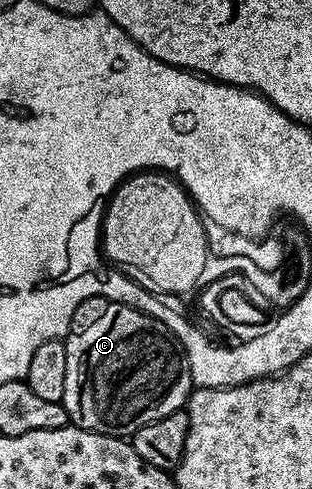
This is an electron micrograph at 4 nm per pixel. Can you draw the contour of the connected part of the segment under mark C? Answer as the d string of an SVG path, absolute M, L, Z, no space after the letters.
M89 298L76 308L76 312L70 321L70 332L64 339L68 352L68 373L64 376L64 396L62 407L66 409L66 417L73 425L82 430L91 430L97 434L112 434L115 436L133 436L137 430L144 428L144 424L152 424L152 420L160 420L160 416L168 416L172 412L185 407L192 389L190 381L190 365L186 359L186 353L178 345L178 339L171 330L160 320L156 320L151 314L145 314L143 310L137 310L134 306L125 306L121 300L109 298Z

